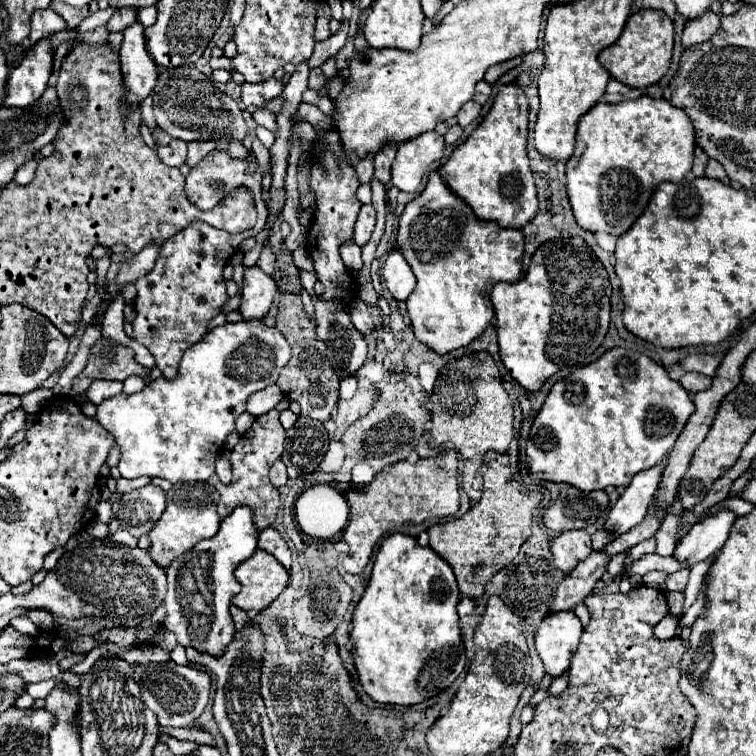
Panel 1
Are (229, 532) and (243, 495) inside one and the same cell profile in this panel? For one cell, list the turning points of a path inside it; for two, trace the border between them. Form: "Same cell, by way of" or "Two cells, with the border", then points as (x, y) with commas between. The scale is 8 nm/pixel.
Two cells, with the border (221, 521), (231, 516), (238, 506), (245, 506), (252, 511), (254, 526), (259, 533)

